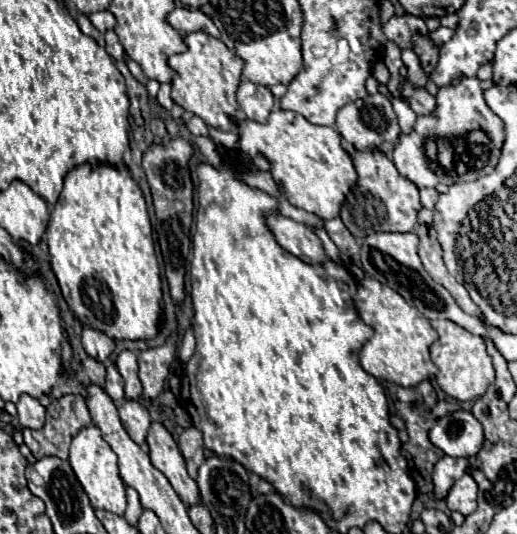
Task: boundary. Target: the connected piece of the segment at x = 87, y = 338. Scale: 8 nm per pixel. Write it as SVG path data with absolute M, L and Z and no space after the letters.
M83 328L81 342L83 342L85 352L97 362L105 362L111 356L111 352L115 350L115 342L111 338L107 338L103 332L93 330L93 328Z

